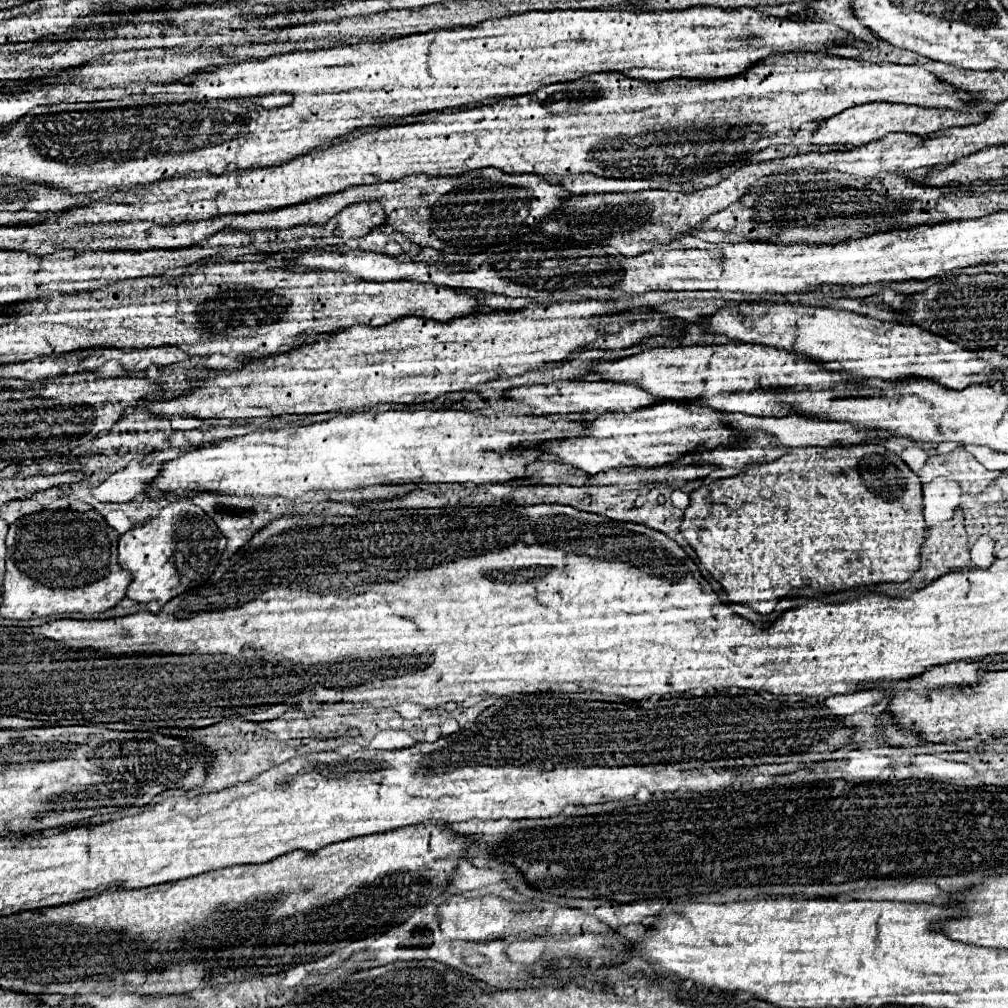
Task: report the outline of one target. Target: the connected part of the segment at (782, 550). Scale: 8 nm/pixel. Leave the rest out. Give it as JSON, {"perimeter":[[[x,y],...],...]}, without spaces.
{"perimeter":[[[861,444],[861,446],[807,446],[807,448],[789,448],[787,453],[775,462],[757,464],[755,474],[737,474],[723,480],[713,480],[705,486],[699,486],[691,492],[691,504],[685,508],[681,534],[689,542],[689,546],[697,552],[701,564],[707,572],[721,582],[727,592],[729,602],[751,602],[751,600],[769,600],[789,596],[793,588],[813,586],[821,592],[847,590],[855,586],[869,586],[877,582],[903,582],[913,576],[919,568],[919,550],[923,544],[925,520],[923,520],[923,500],[921,500],[921,480],[911,468],[893,452],[877,444]]]}

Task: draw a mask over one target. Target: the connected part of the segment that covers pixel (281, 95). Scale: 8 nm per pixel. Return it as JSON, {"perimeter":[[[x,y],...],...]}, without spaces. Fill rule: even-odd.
{"perimeter":[[[271,92],[259,100],[259,104],[265,108],[277,108],[277,106],[285,106],[289,102],[291,102],[291,96],[285,92]]]}

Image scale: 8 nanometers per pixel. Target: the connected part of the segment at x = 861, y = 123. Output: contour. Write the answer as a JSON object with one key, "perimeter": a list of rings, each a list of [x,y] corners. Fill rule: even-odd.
{"perimeter":[[[871,102],[853,106],[849,110],[843,110],[841,114],[825,120],[819,124],[819,128],[811,134],[811,142],[819,146],[831,146],[831,144],[845,144],[847,148],[865,146],[873,142],[875,138],[883,138],[889,132],[907,132],[907,134],[919,134],[927,136],[931,132],[951,128],[951,126],[971,126],[985,118],[977,108],[953,112],[953,110],[937,110],[937,108],[921,108],[921,106],[907,106],[907,104],[889,104],[889,102]]]}

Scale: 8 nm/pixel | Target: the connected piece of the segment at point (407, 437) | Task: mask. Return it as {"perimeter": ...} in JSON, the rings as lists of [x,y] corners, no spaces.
{"perimeter":[[[419,410],[419,412],[353,412],[347,416],[335,416],[327,422],[309,424],[309,426],[297,426],[297,428],[279,428],[279,430],[265,430],[265,432],[253,432],[245,436],[235,436],[221,440],[219,444],[207,444],[189,452],[183,452],[179,458],[173,458],[169,462],[161,464],[159,476],[153,478],[149,484],[155,490],[161,492],[177,492],[177,490],[205,490],[209,494],[223,494],[223,496],[247,496],[247,498],[259,498],[259,496],[287,496],[287,498],[299,498],[313,490],[355,490],[371,484],[401,484],[401,482],[459,482],[459,484],[495,484],[495,482],[509,482],[525,476],[525,466],[531,464],[539,454],[537,450],[525,450],[521,452],[519,446],[523,442],[543,442],[553,438],[569,438],[569,436],[581,436],[583,428],[581,422],[569,422],[569,420],[557,420],[551,422],[547,418],[539,416],[523,416],[523,414],[497,414],[497,416],[473,416],[469,412],[461,410]]]}

